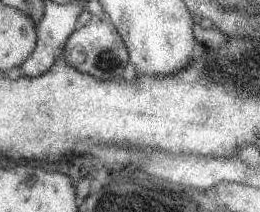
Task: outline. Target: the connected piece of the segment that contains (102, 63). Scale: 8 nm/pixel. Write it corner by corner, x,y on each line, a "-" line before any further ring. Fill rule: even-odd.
94,18
80,29
75,29
64,45
65,60
78,71
98,79
122,78
129,62
129,51
122,36
111,21

